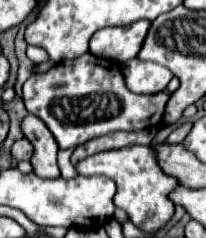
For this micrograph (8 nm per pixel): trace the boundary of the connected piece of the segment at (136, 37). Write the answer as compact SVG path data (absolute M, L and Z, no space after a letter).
M137 21L125 27L107 27L93 35L89 51L97 57L111 59L117 63L125 63L129 59L135 59L145 35L149 31L149 21Z

